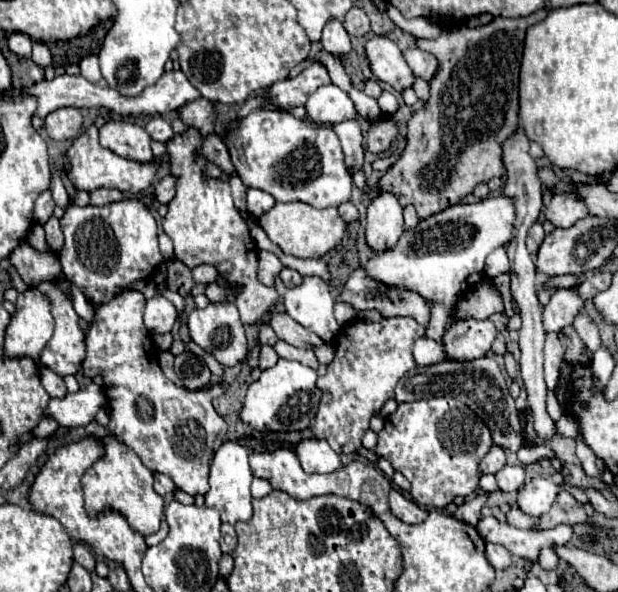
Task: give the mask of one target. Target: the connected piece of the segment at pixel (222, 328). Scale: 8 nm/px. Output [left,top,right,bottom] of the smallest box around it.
[189,303,247,367]

